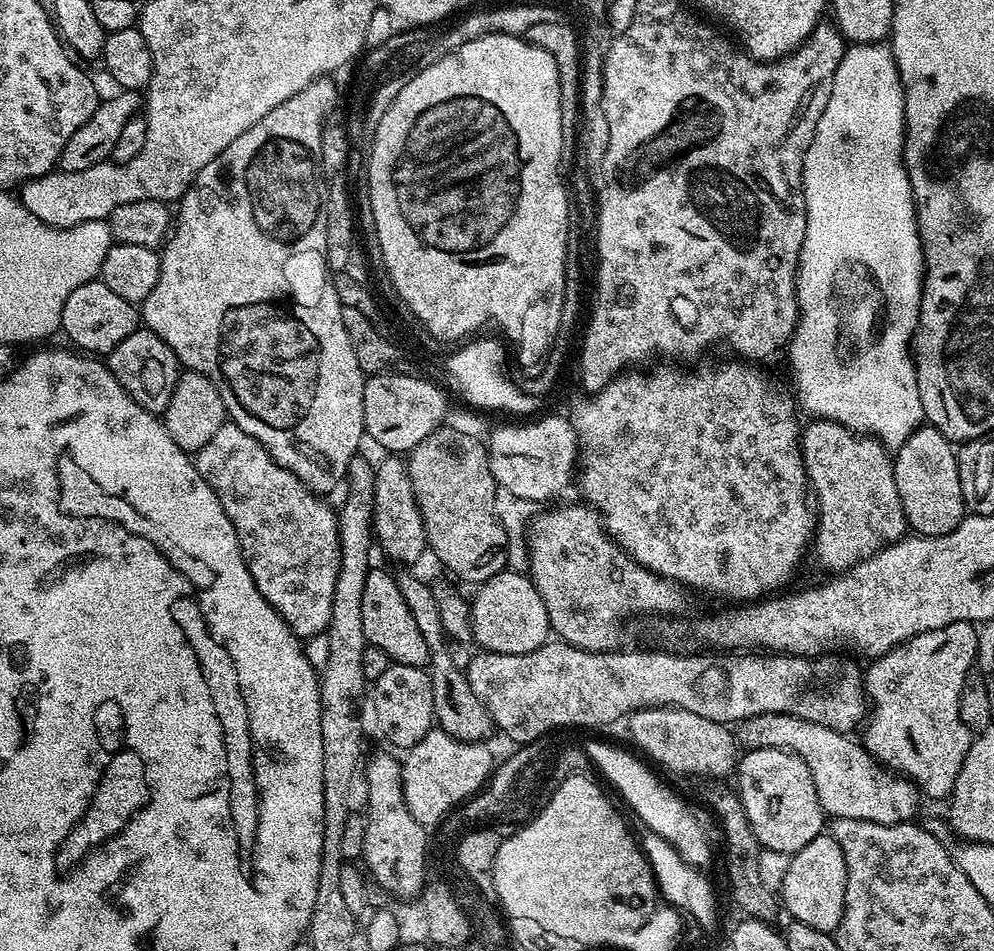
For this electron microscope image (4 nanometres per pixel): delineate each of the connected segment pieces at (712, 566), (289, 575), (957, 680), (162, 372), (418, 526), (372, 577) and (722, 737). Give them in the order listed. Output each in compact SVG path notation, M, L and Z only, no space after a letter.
M728 358L717 368L696 368L693 372L683 372L675 368L675 363L660 362L649 372L628 370L611 380L601 392L581 395L581 400L572 404L570 419L578 441L578 484L579 499L589 508L600 513L604 528L615 540L619 548L629 552L643 568L656 575L671 580L685 589L697 588L700 592L713 592L716 596L729 596L732 602L756 602L769 594L776 594L792 576L792 571L800 564L804 550L809 549L814 536L816 516L809 499L810 485L804 469L802 451L802 424L796 421L797 405L763 372L756 362L745 362L740 358Z
M225 422L217 431L214 436L206 442L206 446L202 446L199 452L194 456L196 462L196 468L206 478L209 485L216 494L218 494L222 506L226 510L226 514L230 518L234 530L238 534L238 542L240 543L240 549L244 555L244 561L246 562L250 574L254 578L256 585L258 586L261 594L274 605L277 610L280 611L280 615L284 617L288 625L292 628L292 631L301 638L307 638L310 636L321 635L327 629L330 622L330 610L334 603L334 578L338 578L338 566L340 565L340 535L338 534L338 526L336 525L337 513L334 508L331 508L328 504L323 504L321 497L317 493L313 492L308 485L303 484L300 479L293 474L288 468L284 468L280 463L276 461L276 457L264 448L264 441L247 433L233 422Z
M966 620L950 622L950 626L912 636L905 644L875 657L863 673L864 695L870 701L870 715L863 725L862 743L885 768L907 776L925 797L951 797L958 770L962 770L962 762L974 739L973 729L966 727L960 717L958 698L966 674L974 668L977 635L975 623Z
M137 326L134 334L122 338L116 349L107 353L106 363L129 394L153 410L163 410L167 406L182 371L180 359L172 347L147 326Z
M385 455L381 464L375 465L374 478L374 510L372 511L372 527L375 539L384 547L388 556L396 560L405 560L412 564L423 552L426 552L426 537L420 507L414 494L414 486L410 486L408 469L399 455Z
M369 567L366 588L362 590L362 630L365 641L377 644L386 655L397 664L410 664L415 668L424 668L429 663L430 653L422 636L422 630L414 622L406 598L398 586L396 576L384 568Z
M667 707L641 708L631 713L631 720L632 736L640 740L639 751L645 757L653 756L662 767L672 772L685 772L688 776L731 777L737 767L738 751L728 733L731 731L710 718L702 718L690 710Z

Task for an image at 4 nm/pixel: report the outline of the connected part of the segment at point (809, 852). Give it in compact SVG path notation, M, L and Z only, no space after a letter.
M821 834L818 838L814 838L814 842L806 842L806 846L802 846L802 850L791 853L786 878L782 878L782 886L778 890L783 911L785 908L800 923L797 925L803 926L805 929L829 934L835 933L836 928L842 922L842 914L844 913L847 873L846 858L831 834Z

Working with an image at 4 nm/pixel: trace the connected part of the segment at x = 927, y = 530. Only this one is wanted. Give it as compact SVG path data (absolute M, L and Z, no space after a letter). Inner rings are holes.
M924 424L913 431L910 438L900 444L893 455L892 473L902 502L904 516L908 520L909 527L917 535L945 536L950 530L956 529L966 515L964 495L961 490L959 459L952 448L954 448L953 443L947 440L938 429Z

